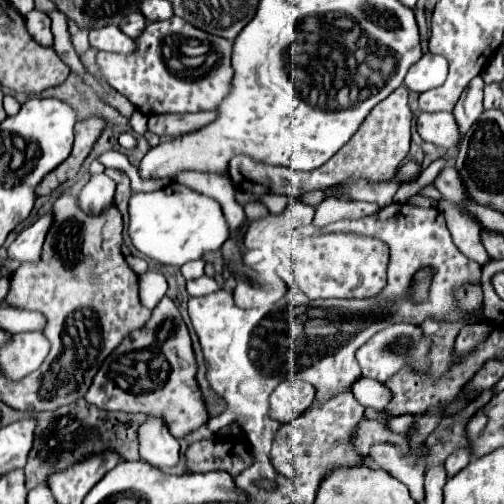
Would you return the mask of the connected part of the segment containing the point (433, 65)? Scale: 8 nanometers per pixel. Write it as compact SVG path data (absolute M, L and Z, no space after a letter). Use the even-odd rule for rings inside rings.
M424 54L414 64L414 68L410 68L410 72L406 74L404 84L408 86L408 90L426 92L426 90L432 90L432 88L444 84L446 72L448 72L448 64L442 56Z

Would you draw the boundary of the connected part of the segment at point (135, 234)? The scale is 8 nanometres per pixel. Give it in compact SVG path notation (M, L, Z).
M168 184L156 192L136 192L130 198L130 226L132 244L152 260L162 264L182 266L190 260L200 260L208 252L218 252L228 240L230 230L224 220L220 204L204 194L198 194L184 184Z

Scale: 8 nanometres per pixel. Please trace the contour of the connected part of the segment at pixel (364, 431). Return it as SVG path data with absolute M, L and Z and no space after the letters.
M362 420L362 424L358 426L358 430L354 432L354 444L358 448L358 452L366 458L372 458L372 460L362 460L364 466L368 468L382 468L382 470L388 470L394 478L398 478L400 482L404 482L412 494L414 500L422 502L424 500L424 464L422 460L418 460L418 456L422 456L422 450L424 448L418 448L414 454L416 456L410 456L408 454L408 448L406 448L406 442L404 442L404 436L402 434L394 434L390 432L388 428L384 428L384 424L380 422L374 422L374 420Z

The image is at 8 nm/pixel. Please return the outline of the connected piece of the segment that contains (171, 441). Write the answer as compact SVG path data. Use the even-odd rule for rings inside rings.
M150 416L138 430L140 456L156 468L174 468L180 460L180 444L168 432L166 424L158 416Z

